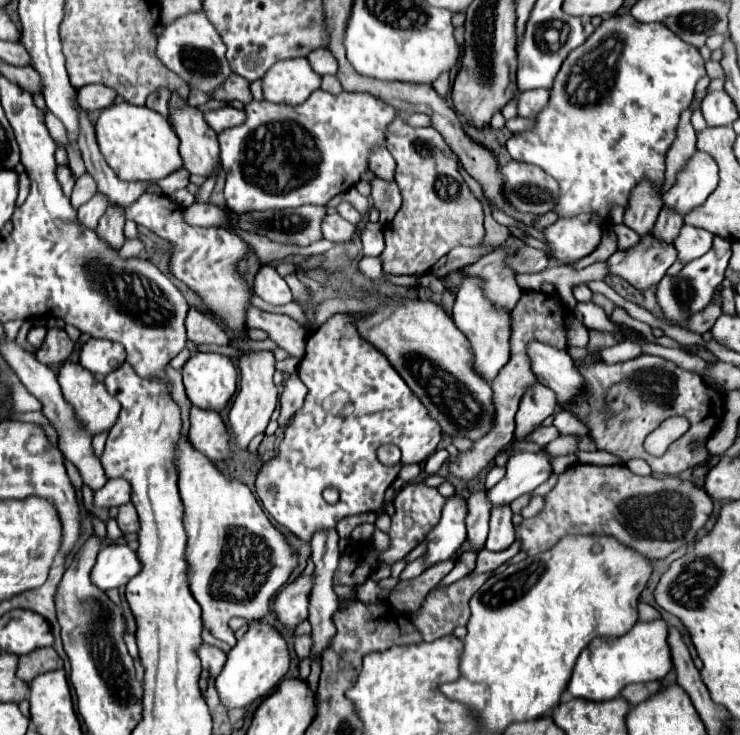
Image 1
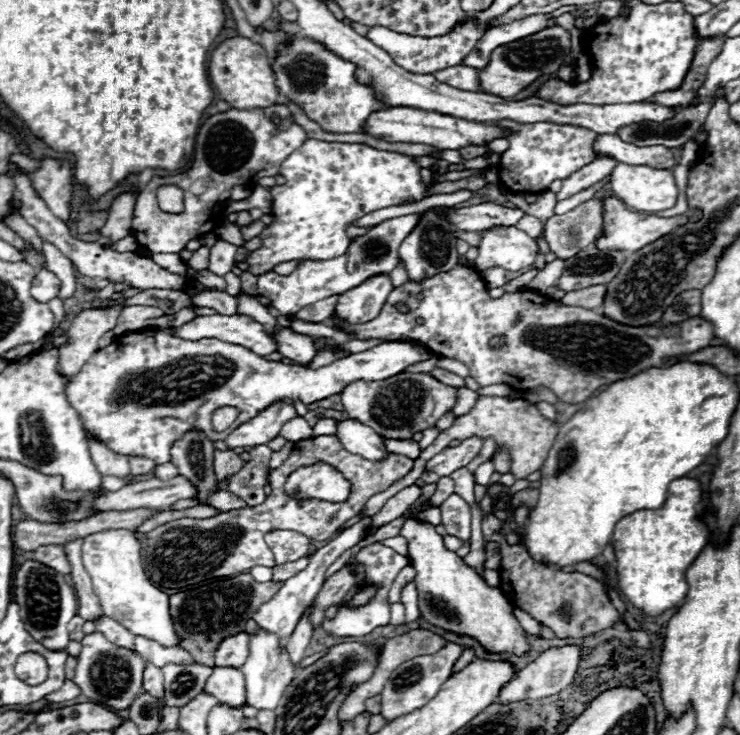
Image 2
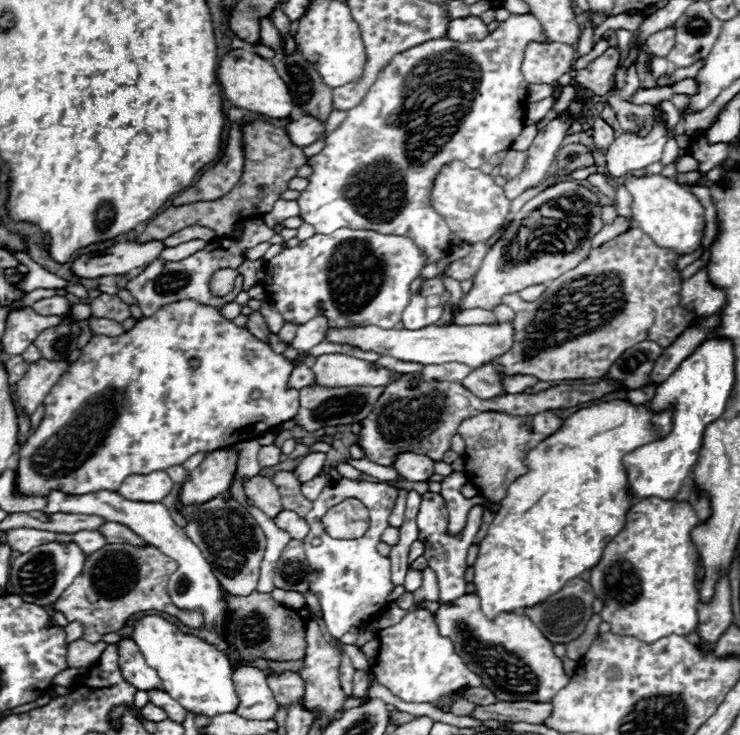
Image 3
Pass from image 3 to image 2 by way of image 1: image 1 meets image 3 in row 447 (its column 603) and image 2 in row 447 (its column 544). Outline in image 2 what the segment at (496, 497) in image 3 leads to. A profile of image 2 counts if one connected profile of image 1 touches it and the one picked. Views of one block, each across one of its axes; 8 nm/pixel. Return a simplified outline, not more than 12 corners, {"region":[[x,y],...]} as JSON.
{"region":[[480,396],[414,460],[414,484],[452,440],[494,438],[516,480],[540,470],[556,434],[526,400]]}

